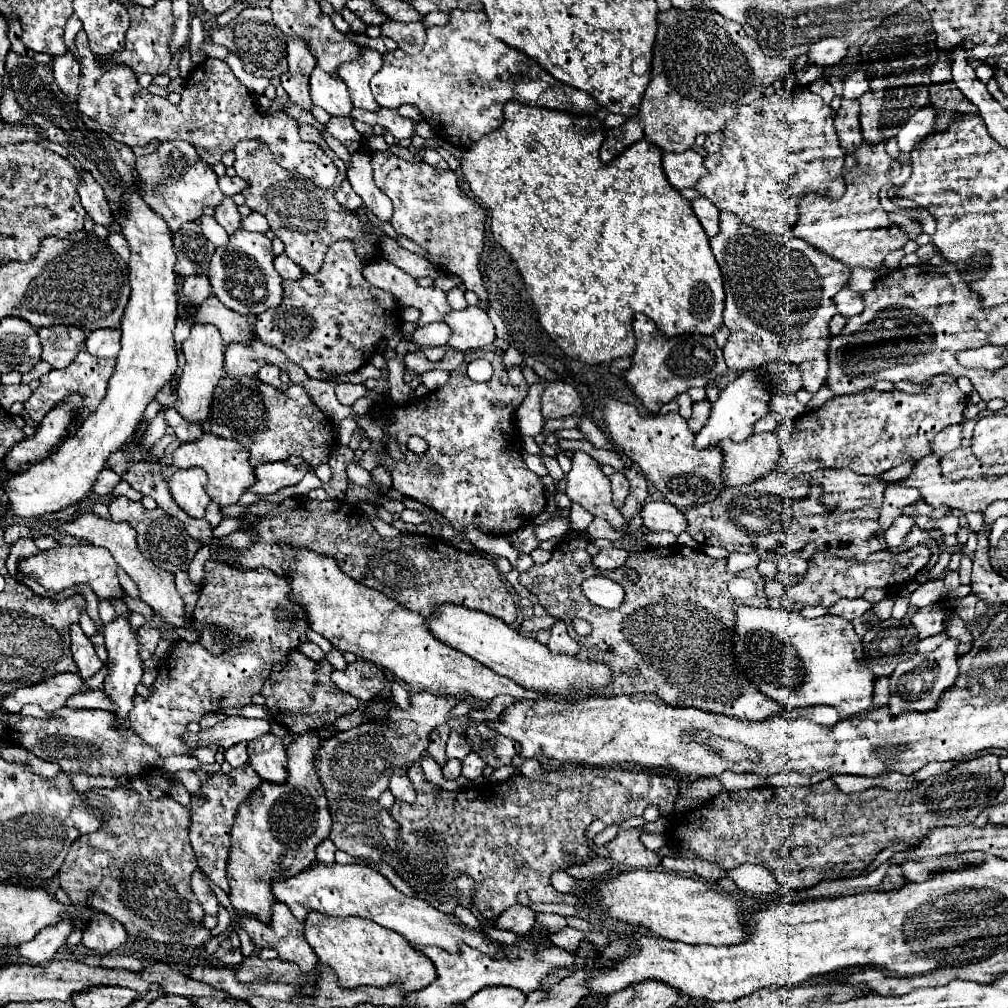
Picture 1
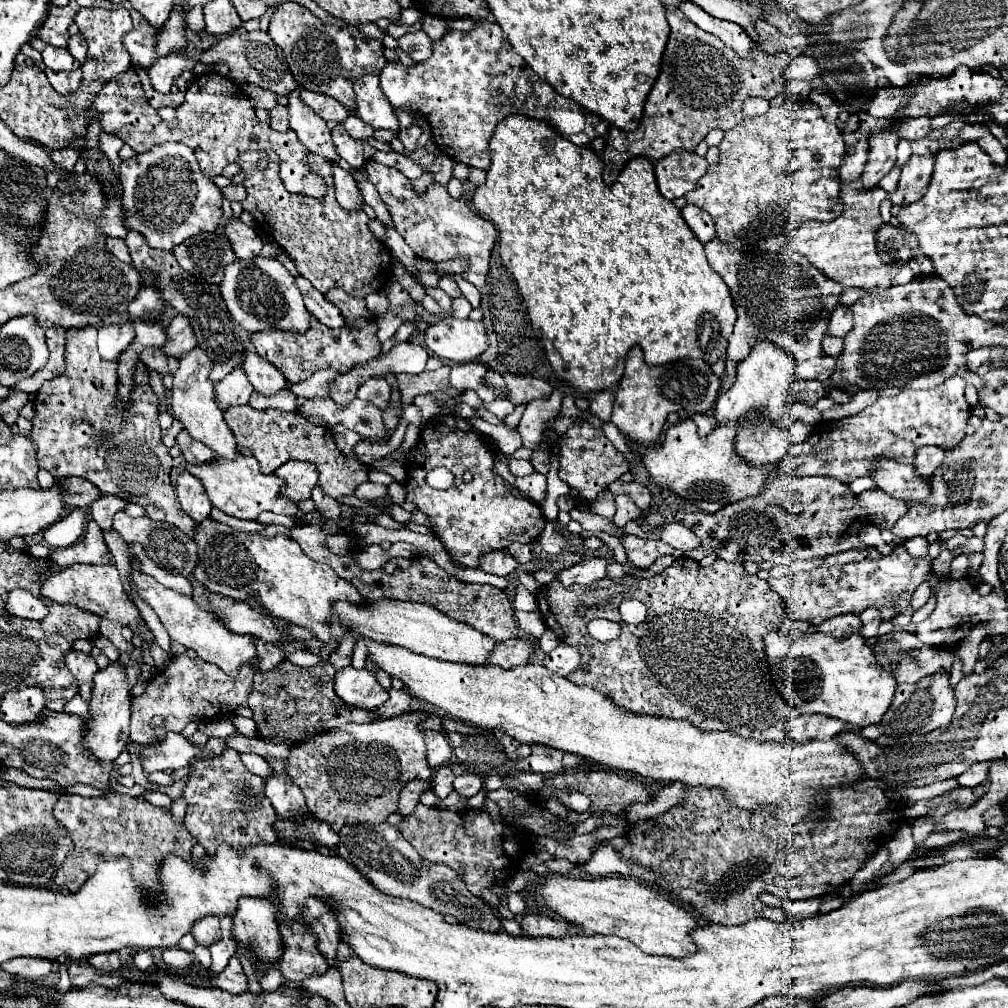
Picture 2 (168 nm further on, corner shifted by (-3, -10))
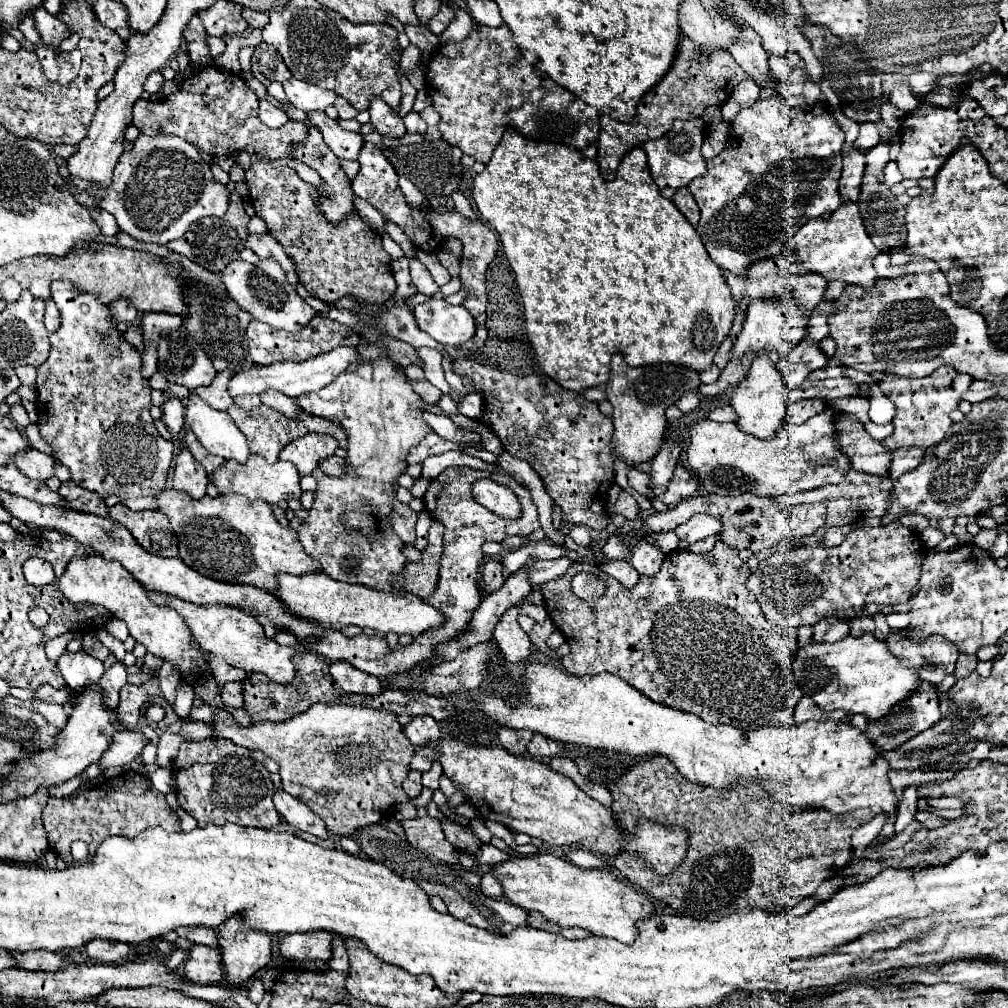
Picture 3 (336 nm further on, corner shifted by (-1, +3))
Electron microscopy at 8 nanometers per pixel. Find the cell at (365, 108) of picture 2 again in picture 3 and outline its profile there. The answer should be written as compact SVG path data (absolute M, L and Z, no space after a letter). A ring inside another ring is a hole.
M372 98L368 112L370 112L370 122L374 124L374 128L380 134L390 136L390 138L400 138L400 136L406 134L406 128L404 128L402 118L384 100Z

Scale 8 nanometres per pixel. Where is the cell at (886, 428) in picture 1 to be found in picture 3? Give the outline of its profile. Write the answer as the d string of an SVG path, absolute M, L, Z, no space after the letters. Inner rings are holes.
M941 366L935 370L931 375L940 375L949 377L950 383L941 382L938 386L933 383L931 379L931 386L923 387L913 392L909 385L904 380L907 377L886 374L878 385L880 390L892 401L896 406L896 416L892 420L893 434L887 437L883 442L896 450L902 446L922 446L922 448L930 448L934 444L938 444L940 440L944 440L944 436L948 434L950 426L952 426L952 418L950 412L958 408L960 400L962 400L958 392L954 392L951 383L957 372L949 366Z

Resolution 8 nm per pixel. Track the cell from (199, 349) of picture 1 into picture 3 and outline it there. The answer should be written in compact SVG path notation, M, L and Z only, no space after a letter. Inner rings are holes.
M188 394L186 398L186 426L198 436L208 452L242 464L248 460L250 450L246 438L236 428L230 414L214 410L196 394Z

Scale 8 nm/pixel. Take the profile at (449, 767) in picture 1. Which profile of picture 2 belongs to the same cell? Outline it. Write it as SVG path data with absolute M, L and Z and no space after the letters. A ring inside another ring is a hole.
M438 767L432 783L432 791L436 793L436 797L444 799L452 791L452 781L454 781L454 773L450 771L450 767Z

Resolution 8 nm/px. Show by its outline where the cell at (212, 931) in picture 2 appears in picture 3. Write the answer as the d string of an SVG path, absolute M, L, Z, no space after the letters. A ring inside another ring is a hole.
M178 928L176 932L178 932L178 936L192 940L194 944L208 944L212 948L218 946L216 930L212 930L212 928Z

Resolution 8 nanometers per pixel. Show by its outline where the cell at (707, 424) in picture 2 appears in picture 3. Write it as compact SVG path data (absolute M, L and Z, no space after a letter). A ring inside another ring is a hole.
M722 406L722 408L714 408L708 412L708 418L716 420L716 422L734 422L736 420L736 412L730 406Z

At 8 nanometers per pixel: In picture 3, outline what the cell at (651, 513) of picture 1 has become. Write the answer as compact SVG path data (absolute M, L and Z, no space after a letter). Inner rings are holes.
M696 514L696 516L692 516L686 524L676 526L676 528L674 528L674 534L676 534L680 540L684 540L684 542L694 544L694 542L698 542L698 540L702 540L702 538L716 536L720 530L722 530L722 526L720 526L720 522L718 522L716 518L712 518L712 516L708 516L708 514Z

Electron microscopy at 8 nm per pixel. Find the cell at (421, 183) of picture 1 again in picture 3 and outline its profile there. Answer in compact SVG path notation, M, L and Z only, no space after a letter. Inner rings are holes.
M364 144L362 152L360 152L360 176L354 178L352 182L352 190L356 196L364 198L368 204L372 204L376 210L380 210L382 214L386 214L386 218L390 218L394 224L398 224L404 234L414 242L414 246L418 250L436 250L444 238L458 238L464 244L464 254L462 254L462 286L470 290L470 298L464 300L464 306L470 310L470 314L476 318L476 334L472 340L468 340L462 348L466 350L476 350L480 346L484 346L488 342L488 328L486 328L486 308L488 308L488 300L484 300L484 288L486 288L486 268L488 264L494 260L496 250L498 250L498 240L496 234L490 230L490 226L482 220L470 220L462 214L458 214L454 208L448 210L422 210L422 208L412 208L406 200L404 194L398 186L398 174L392 168L390 160L380 152L378 146L374 144Z

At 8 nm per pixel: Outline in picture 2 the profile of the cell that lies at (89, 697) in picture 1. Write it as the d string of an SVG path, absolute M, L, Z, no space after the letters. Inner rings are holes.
M74 697L74 699L70 699L66 705L64 705L64 713L70 713L70 715L80 715L80 717L84 717L86 715L86 709L88 709L88 703L86 701L82 701L82 697Z

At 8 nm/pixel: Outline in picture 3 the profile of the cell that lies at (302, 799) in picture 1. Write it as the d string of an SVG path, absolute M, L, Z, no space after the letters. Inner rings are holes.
M232 916L218 928L218 944L222 950L224 972L234 986L248 984L248 980L270 962L272 940L270 934L258 930L242 930L244 920Z

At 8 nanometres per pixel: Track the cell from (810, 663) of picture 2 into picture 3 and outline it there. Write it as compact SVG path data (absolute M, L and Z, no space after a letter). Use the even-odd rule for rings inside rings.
M864 632L862 636L852 636L848 634L844 640L828 644L828 642L810 642L802 648L798 648L794 662L792 662L792 672L796 676L796 682L800 686L800 690L804 692L804 696L810 696L818 708L822 710L844 710L850 714L864 714L872 720L882 718L884 714L890 712L890 708L894 704L898 704L900 700L908 698L916 686L918 686L918 674L916 668L910 668L906 664L902 664L898 658L894 658L888 652L886 642L878 640L872 632Z

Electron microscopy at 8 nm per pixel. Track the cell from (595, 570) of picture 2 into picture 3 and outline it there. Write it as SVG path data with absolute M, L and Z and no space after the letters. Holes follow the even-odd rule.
M556 558L556 560L538 560L536 566L530 570L532 584L544 584L548 580L556 580L566 574L566 570L574 564L570 558Z

